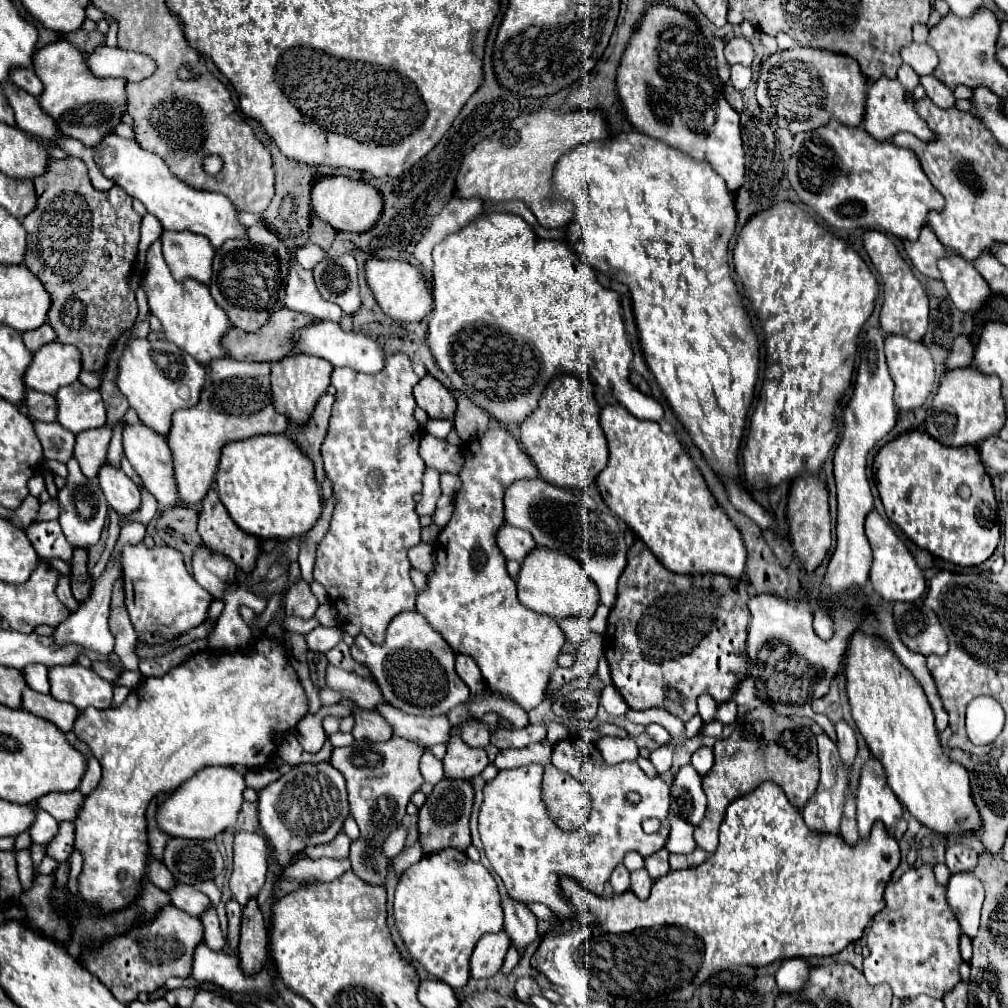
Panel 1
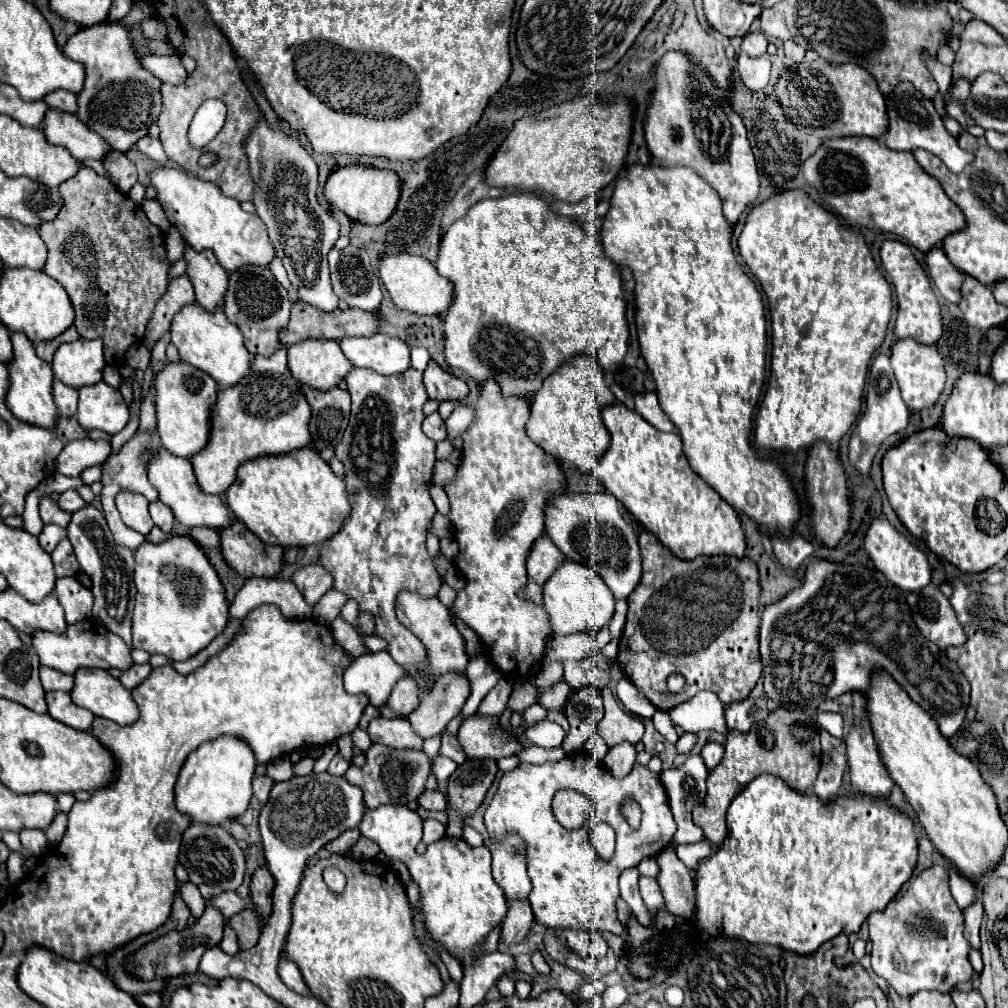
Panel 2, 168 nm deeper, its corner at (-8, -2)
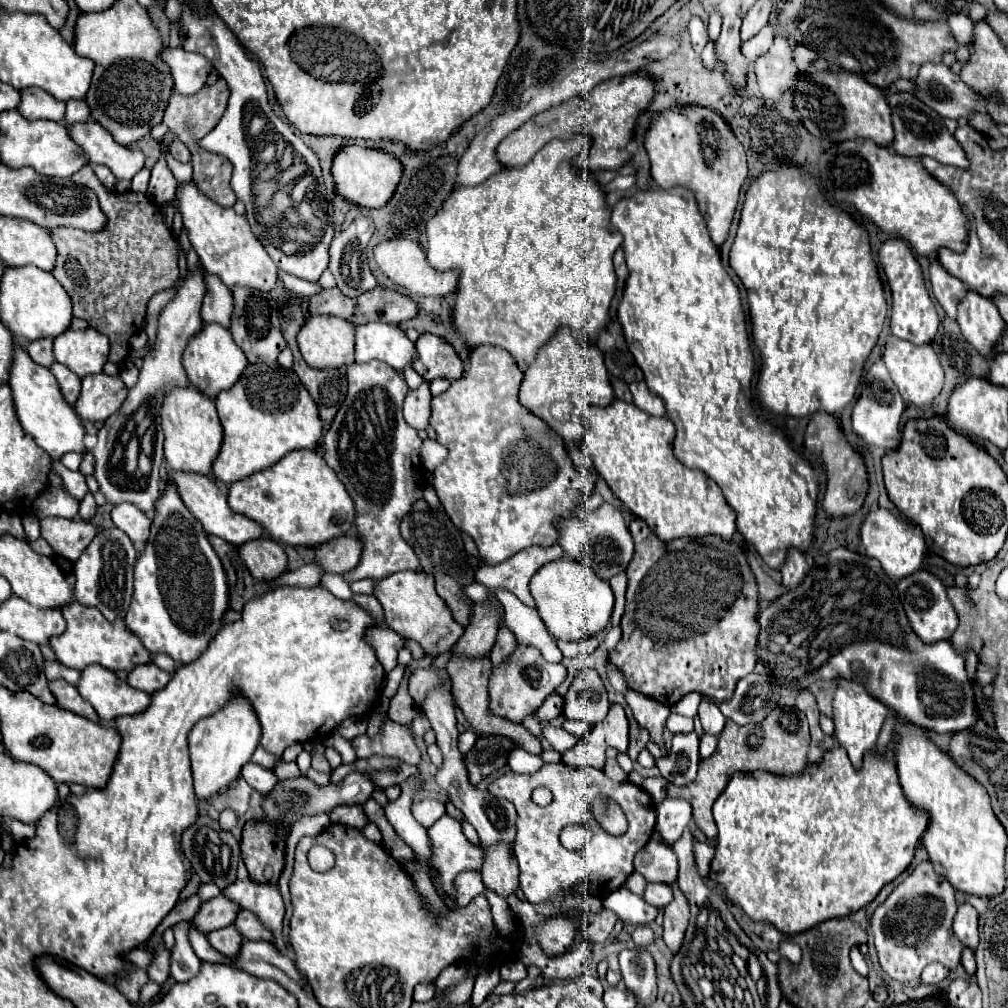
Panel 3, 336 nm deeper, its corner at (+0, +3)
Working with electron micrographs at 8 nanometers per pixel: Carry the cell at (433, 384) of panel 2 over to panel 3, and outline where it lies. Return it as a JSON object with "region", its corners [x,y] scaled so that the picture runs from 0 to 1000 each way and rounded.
{"region":[[[418,331],[412,339],[412,345],[414,357],[410,359],[410,365],[422,377],[428,379],[432,375],[457,375],[459,359],[449,343],[441,339],[441,335],[434,335],[432,331]]]}

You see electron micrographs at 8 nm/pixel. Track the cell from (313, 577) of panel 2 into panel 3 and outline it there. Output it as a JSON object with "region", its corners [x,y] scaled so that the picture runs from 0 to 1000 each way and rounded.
{"region":[[[346,530],[330,534],[322,542],[316,542],[313,558],[318,560],[322,567],[342,569],[356,560],[356,552],[358,552],[358,536],[352,530]]]}

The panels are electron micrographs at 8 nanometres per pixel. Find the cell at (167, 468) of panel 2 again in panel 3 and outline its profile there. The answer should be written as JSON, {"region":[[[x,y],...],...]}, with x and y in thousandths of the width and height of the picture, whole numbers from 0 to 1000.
{"region":[[[170,468],[168,474],[172,478],[176,478],[176,486],[178,486],[180,494],[182,494],[184,502],[201,520],[205,530],[213,530],[213,532],[217,532],[219,536],[223,536],[223,538],[227,538],[231,542],[239,542],[243,538],[257,536],[263,530],[263,526],[255,518],[251,518],[245,512],[239,512],[239,510],[235,510],[235,508],[231,508],[227,504],[225,490],[215,478],[211,478],[211,476],[203,474],[203,472],[197,472],[197,470],[188,470],[188,468]]]}

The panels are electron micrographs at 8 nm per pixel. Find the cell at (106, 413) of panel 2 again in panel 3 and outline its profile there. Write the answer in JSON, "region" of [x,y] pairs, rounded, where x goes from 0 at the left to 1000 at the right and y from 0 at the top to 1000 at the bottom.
{"region":[[[90,371],[82,375],[80,393],[74,401],[76,411],[82,417],[102,419],[110,411],[114,411],[122,397],[126,395],[126,383],[118,373],[106,373],[106,371]]]}

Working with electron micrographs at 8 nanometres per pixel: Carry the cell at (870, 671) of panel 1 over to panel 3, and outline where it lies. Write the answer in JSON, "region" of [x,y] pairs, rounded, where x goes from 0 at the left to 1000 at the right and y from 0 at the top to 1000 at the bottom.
{"region":[[[894,720],[894,726],[886,736],[894,782],[898,784],[902,796],[918,802],[924,812],[914,837],[918,839],[926,861],[953,887],[973,891],[991,889],[999,877],[999,827],[983,804],[977,782],[949,762],[949,758],[938,746],[934,746],[912,720]]]}

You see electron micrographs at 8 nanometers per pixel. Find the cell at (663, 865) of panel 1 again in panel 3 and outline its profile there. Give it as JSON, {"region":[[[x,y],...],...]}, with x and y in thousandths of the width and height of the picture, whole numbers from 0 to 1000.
{"region":[[[668,877],[668,883],[670,883],[668,895],[658,901],[658,911],[660,911],[658,913],[658,933],[662,940],[668,946],[672,946],[678,935],[680,923],[682,923],[682,915],[684,915],[684,897],[682,897],[682,891],[672,881],[672,877]]]}

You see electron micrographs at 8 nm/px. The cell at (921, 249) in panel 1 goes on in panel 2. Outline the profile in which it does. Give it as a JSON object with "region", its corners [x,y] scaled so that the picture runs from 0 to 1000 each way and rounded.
{"region":[[[928,243],[924,249],[918,251],[918,263],[920,263],[922,275],[926,277],[932,291],[939,299],[951,301],[951,285],[953,285],[953,279],[957,277],[957,273],[953,269],[949,269],[949,265],[945,265],[945,261],[939,257],[934,243]]]}

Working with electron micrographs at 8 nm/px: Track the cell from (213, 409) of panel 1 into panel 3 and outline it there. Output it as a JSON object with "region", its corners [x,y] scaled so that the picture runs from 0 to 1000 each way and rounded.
{"region":[[[247,361],[235,381],[221,387],[213,395],[213,403],[221,421],[221,442],[211,460],[211,470],[217,478],[235,478],[257,466],[263,466],[277,458],[283,450],[297,444],[314,444],[320,433],[320,419],[314,411],[314,401],[295,375],[291,367],[283,367],[277,361]]]}

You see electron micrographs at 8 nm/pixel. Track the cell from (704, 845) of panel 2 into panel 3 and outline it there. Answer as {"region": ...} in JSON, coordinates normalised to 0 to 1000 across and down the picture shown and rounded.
{"region":[[[689,835],[689,855],[691,855],[693,867],[697,871],[703,871],[703,859],[705,859],[707,849],[709,849],[709,841],[707,839],[701,839],[697,835]]]}

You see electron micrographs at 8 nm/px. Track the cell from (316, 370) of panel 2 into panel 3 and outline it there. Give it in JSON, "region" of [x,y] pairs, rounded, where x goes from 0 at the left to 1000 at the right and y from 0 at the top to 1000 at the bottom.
{"region":[[[307,313],[297,333],[297,347],[303,359],[313,365],[336,365],[352,359],[352,321],[340,319],[334,313]]]}

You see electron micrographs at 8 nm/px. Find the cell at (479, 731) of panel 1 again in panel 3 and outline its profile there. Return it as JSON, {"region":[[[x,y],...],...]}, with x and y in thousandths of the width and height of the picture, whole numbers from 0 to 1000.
{"region":[[[497,621],[497,623],[495,623],[495,629],[493,629],[493,635],[491,635],[491,639],[489,639],[489,643],[487,643],[487,649],[485,649],[489,661],[497,659],[497,655],[503,653],[503,651],[511,645],[511,641],[513,641],[511,629],[509,629],[503,621]]]}

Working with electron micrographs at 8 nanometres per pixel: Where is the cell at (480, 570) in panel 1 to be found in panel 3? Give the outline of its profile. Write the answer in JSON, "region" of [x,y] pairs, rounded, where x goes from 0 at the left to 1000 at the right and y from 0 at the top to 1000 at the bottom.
{"region":[[[473,343],[473,347],[467,347],[465,361],[467,361],[465,367],[453,379],[447,379],[443,389],[439,389],[436,393],[430,393],[430,399],[428,399],[428,417],[426,417],[426,421],[434,429],[434,438],[439,440],[445,446],[441,458],[436,460],[430,466],[430,484],[434,486],[436,496],[439,500],[441,508],[445,510],[447,518],[455,526],[459,526],[461,530],[465,530],[471,536],[473,546],[475,546],[477,554],[481,556],[481,560],[495,560],[495,558],[499,558],[501,554],[507,554],[509,550],[513,550],[519,544],[525,544],[525,542],[549,542],[555,536],[555,526],[551,524],[553,516],[555,514],[564,514],[570,508],[570,504],[588,488],[592,470],[584,470],[584,468],[572,466],[572,462],[568,460],[568,456],[564,454],[564,450],[561,446],[559,435],[551,427],[547,427],[537,415],[533,415],[527,407],[523,407],[521,403],[515,401],[515,381],[519,377],[519,369],[515,367],[513,359],[509,359],[509,353],[503,347],[497,347],[493,343]]]}

